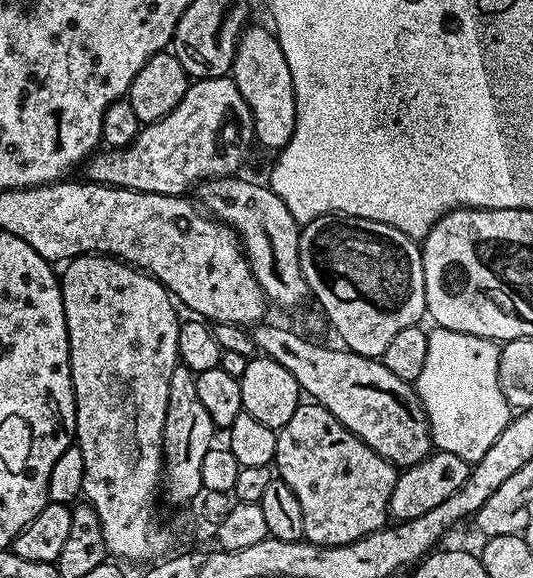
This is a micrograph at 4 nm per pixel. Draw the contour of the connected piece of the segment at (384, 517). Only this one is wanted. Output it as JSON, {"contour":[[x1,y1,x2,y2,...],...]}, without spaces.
{"contour":[[316,403,298,405,295,415,287,419,277,435,275,473,283,483,287,483,287,487,291,487,291,491,295,491,295,499,299,499,299,507,303,511,304,540,313,545,350,545,386,528,390,520,389,500,391,491,395,491,398,472,398,466,367,447,367,443,347,431,347,427,343,427,343,423,339,423,331,411]]}

